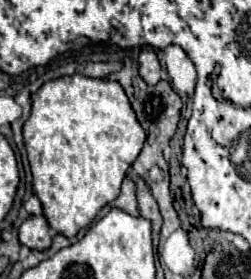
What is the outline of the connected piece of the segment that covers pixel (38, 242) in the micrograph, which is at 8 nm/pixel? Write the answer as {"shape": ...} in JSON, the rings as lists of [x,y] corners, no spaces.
{"shape":[[[44,215],[38,217],[28,217],[18,231],[20,243],[30,247],[30,249],[48,249],[52,245],[52,233],[50,233],[50,225],[46,221]]]}

